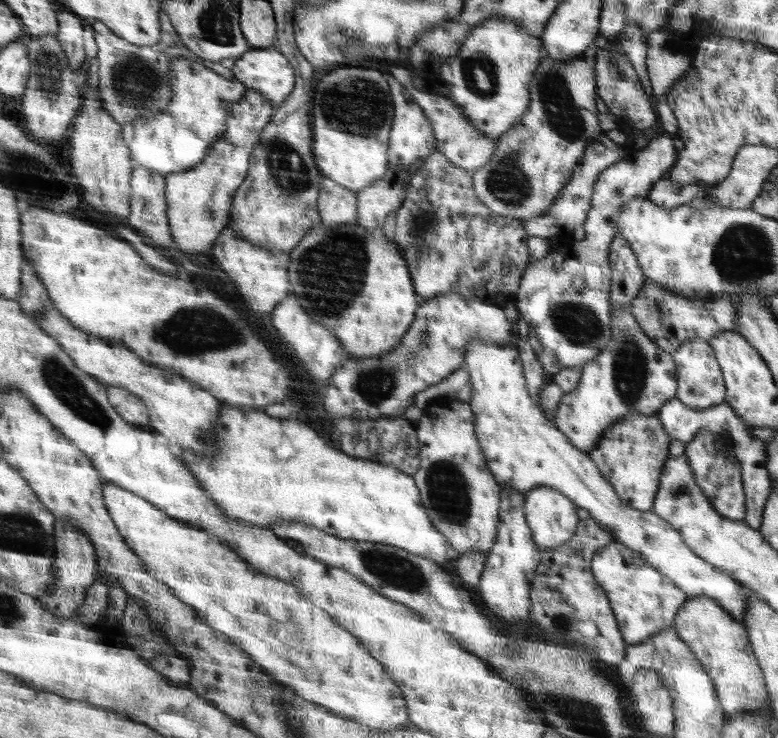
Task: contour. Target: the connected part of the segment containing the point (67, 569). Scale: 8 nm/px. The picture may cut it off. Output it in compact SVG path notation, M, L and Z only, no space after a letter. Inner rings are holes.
M66 519L58 521L56 524L56 550L57 550L57 568L56 568L56 589L52 596L42 598L48 609L54 611L54 614L60 617L78 618L81 612L80 605L84 606L88 598L88 589L96 584L99 576L99 555L96 543L92 541L91 535L66 522Z

